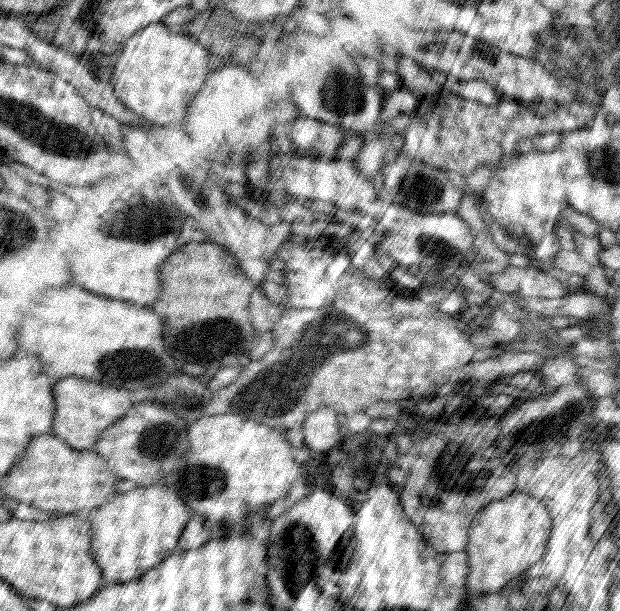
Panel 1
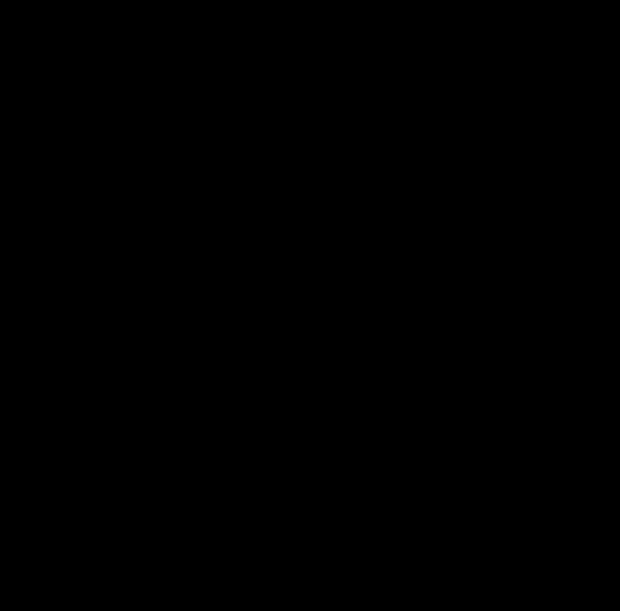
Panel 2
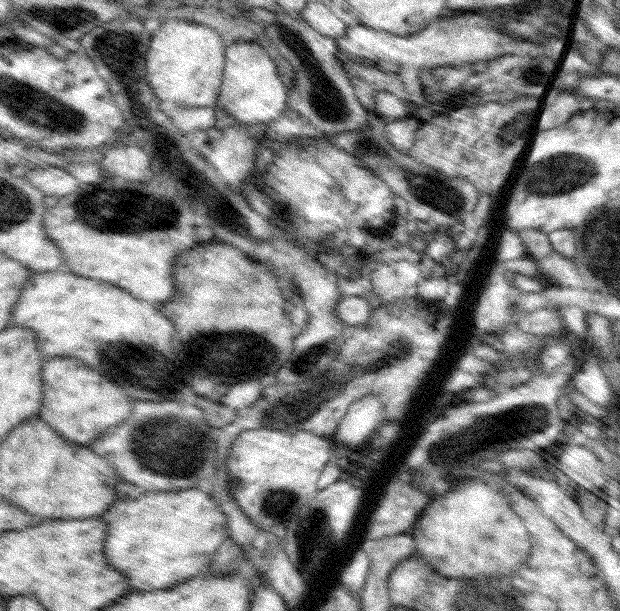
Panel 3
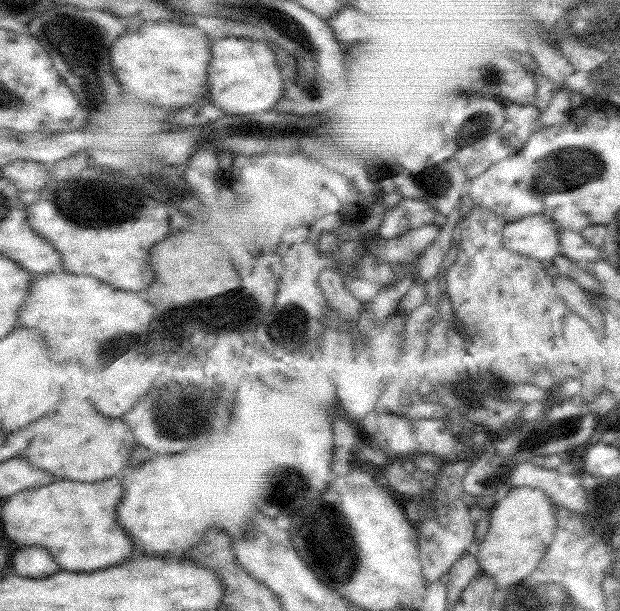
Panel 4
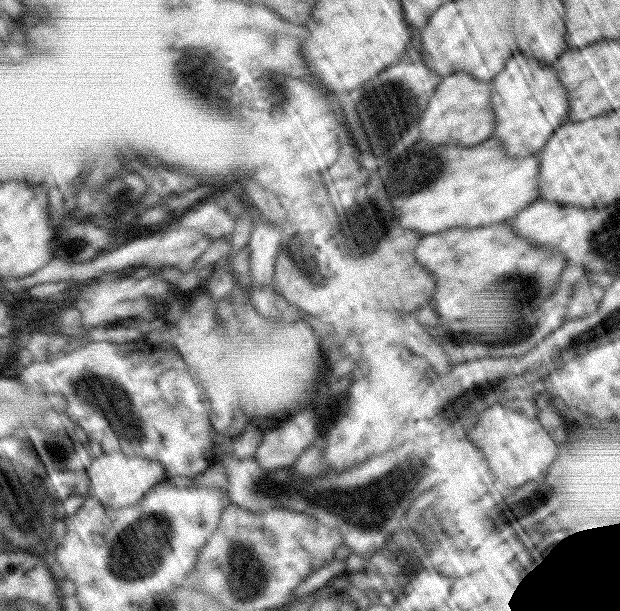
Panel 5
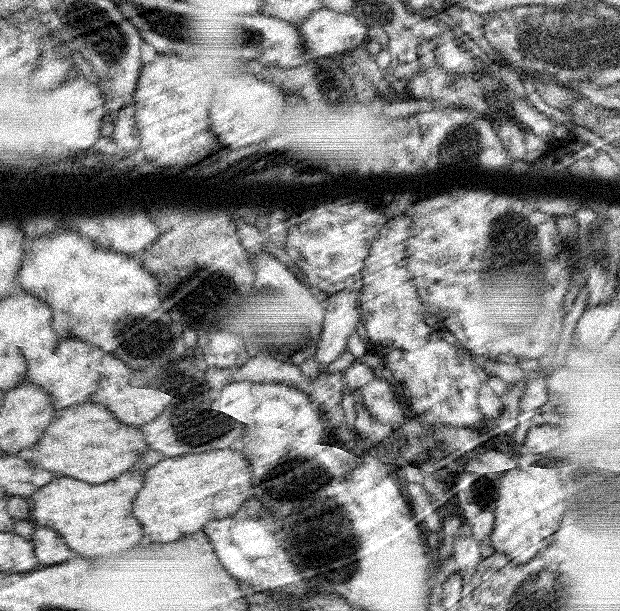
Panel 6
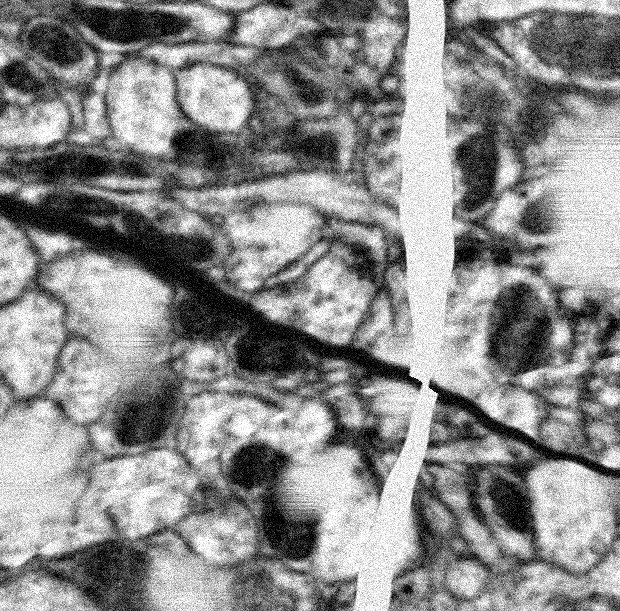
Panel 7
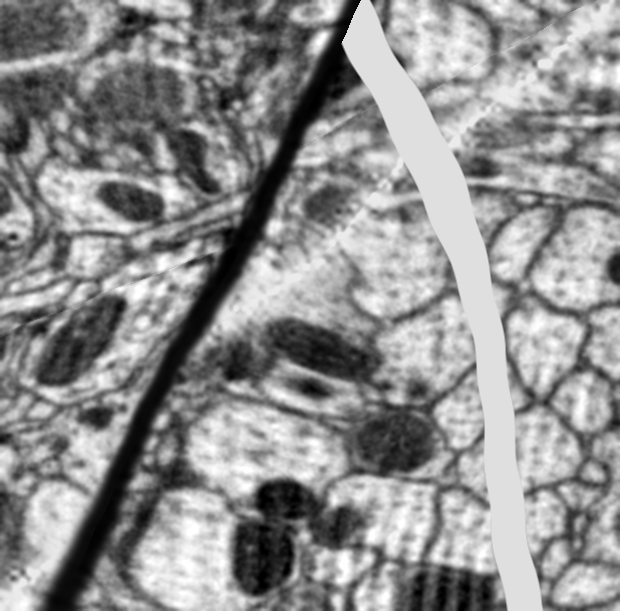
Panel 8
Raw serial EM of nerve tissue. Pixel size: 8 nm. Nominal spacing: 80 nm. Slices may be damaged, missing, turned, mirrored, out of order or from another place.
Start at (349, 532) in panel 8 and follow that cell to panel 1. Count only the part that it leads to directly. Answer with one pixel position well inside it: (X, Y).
(135, 531)

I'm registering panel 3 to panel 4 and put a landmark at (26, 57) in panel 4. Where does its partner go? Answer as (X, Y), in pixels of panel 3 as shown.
(71, 71)

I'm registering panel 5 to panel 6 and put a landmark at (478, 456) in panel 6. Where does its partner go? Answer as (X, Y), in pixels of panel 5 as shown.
(41, 277)

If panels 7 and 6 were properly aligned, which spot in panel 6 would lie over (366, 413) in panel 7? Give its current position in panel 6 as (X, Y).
(349, 414)

